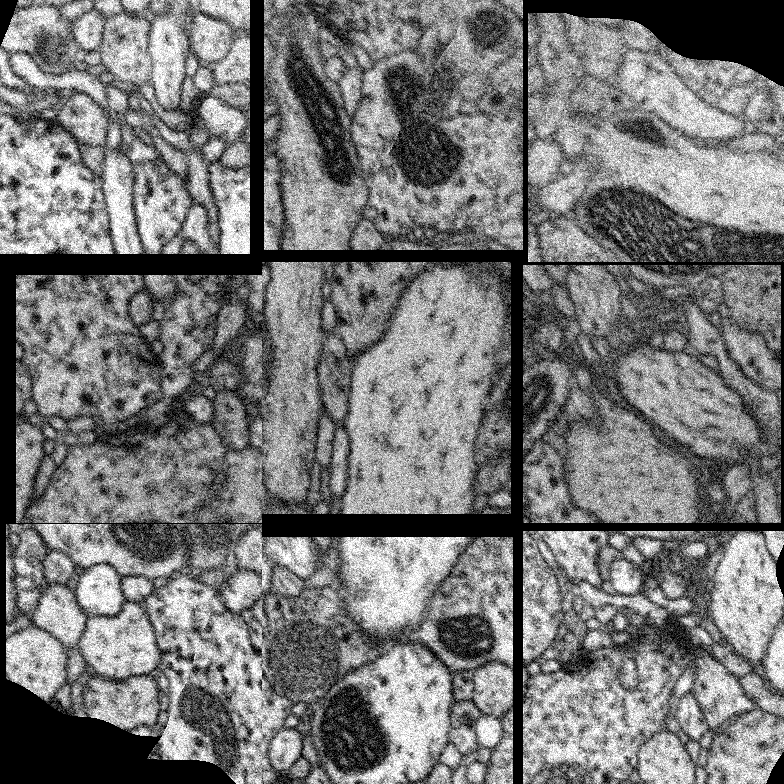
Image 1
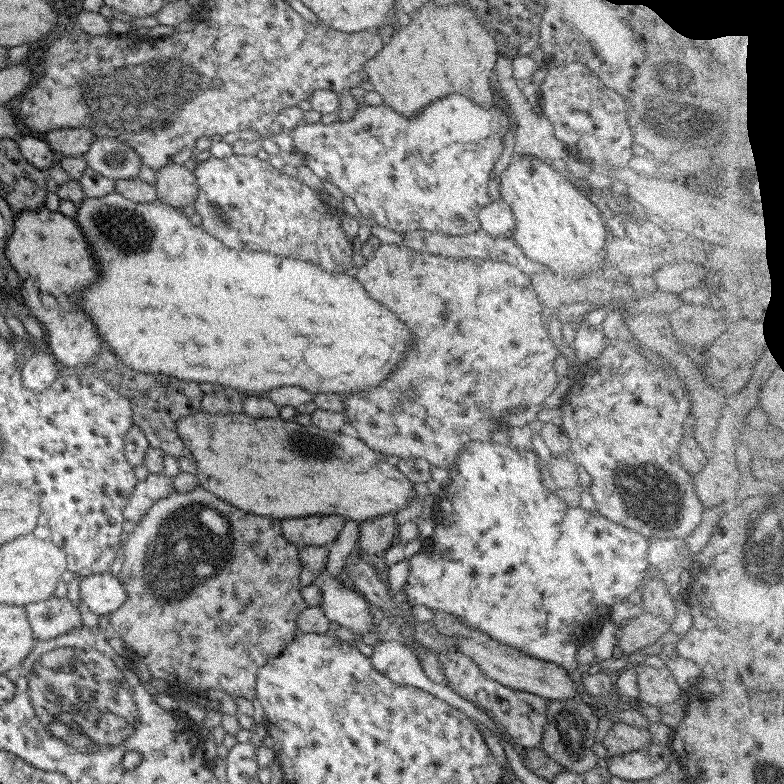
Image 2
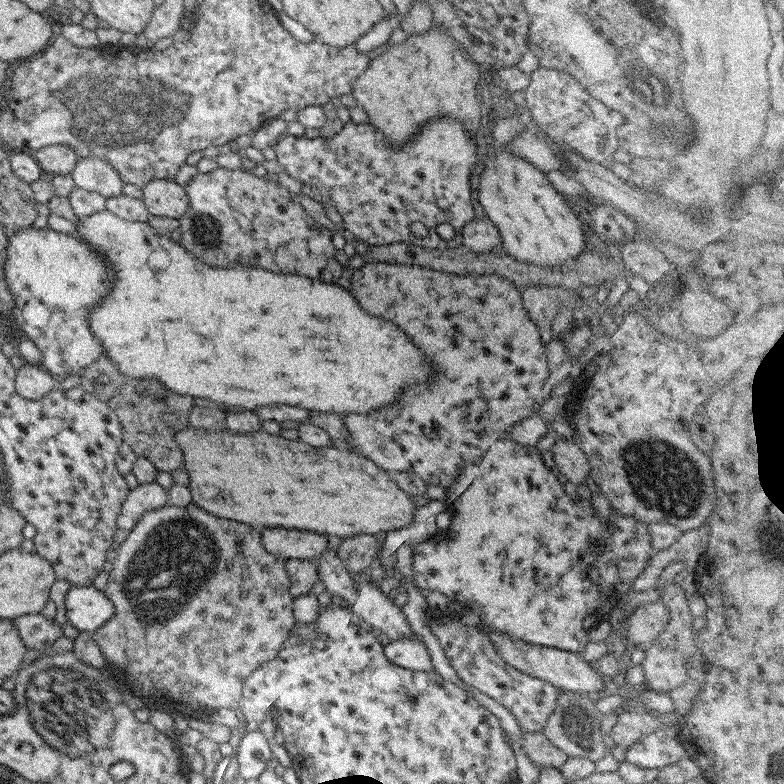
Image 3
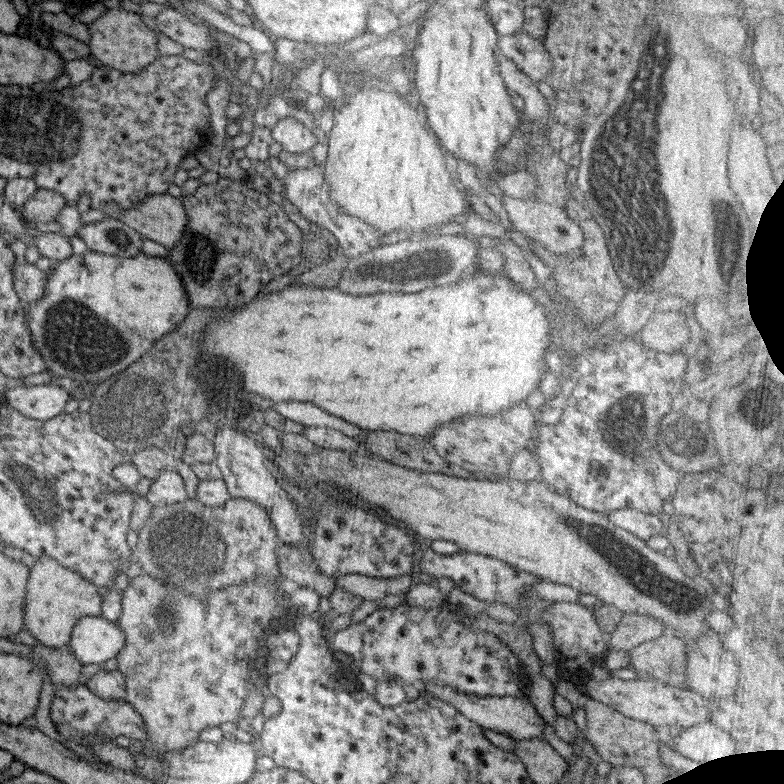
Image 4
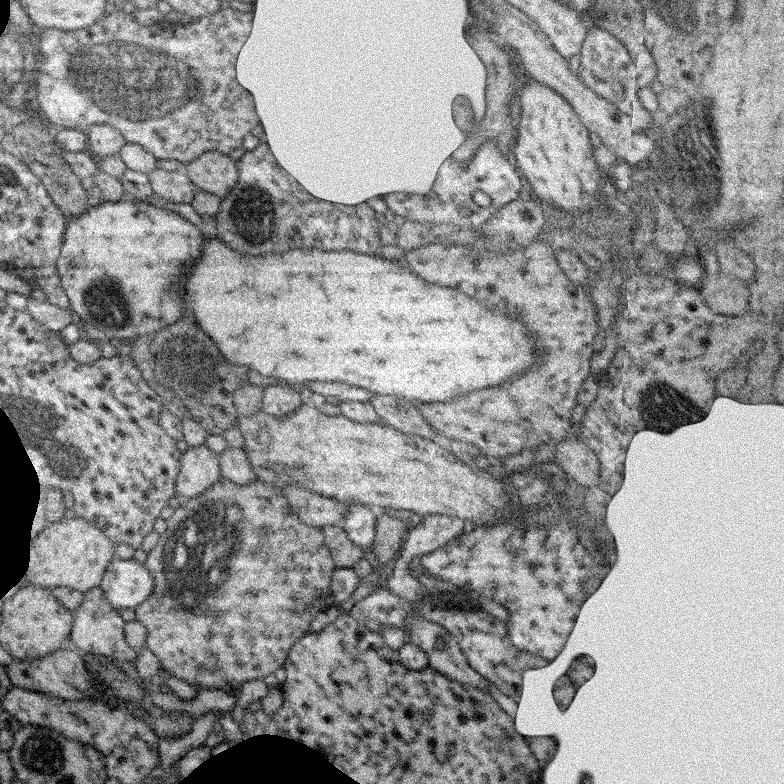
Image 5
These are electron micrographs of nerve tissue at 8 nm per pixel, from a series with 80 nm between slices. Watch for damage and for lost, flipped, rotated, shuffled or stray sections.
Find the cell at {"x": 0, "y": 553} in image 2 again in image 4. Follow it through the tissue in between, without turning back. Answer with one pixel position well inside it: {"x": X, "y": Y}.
{"x": 56, "y": 598}

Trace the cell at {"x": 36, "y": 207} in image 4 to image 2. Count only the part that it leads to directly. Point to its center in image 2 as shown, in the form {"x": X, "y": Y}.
{"x": 64, "y": 142}

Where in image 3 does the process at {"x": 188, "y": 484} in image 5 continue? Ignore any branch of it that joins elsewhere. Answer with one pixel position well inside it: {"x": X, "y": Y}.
{"x": 146, "y": 497}

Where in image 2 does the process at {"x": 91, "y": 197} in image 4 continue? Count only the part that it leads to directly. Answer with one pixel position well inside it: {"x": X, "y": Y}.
{"x": 249, "y": 58}

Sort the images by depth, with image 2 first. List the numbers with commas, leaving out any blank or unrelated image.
2, 3, 5, 1, 4

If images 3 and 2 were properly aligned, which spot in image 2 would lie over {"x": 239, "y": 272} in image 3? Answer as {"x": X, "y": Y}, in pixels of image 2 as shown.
{"x": 251, "y": 260}

